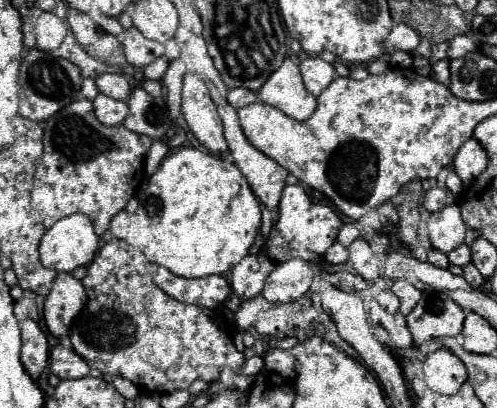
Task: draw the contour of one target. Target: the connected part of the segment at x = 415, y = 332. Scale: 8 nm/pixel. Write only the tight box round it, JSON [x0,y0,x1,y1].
[406,291,464,349]

